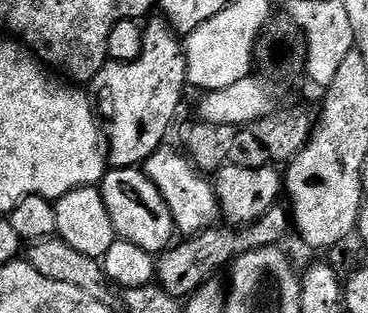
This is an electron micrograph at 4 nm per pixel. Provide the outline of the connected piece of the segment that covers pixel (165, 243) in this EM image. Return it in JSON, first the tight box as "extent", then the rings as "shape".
{"extent":[100,168,175,255],"shape":[[[110,168],[106,172],[104,181],[100,186],[103,195],[103,203],[107,203],[107,215],[111,215],[111,223],[115,227],[118,238],[122,241],[133,241],[135,247],[143,247],[143,251],[154,255],[160,255],[170,248],[175,241],[175,230],[173,227],[173,216],[155,183],[151,183],[149,176],[140,168],[119,169]]]}

